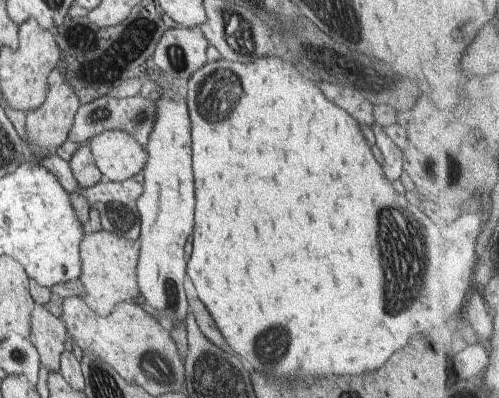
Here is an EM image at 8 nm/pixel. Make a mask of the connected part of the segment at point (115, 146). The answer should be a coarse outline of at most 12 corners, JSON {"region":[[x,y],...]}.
{"region":[[122,130],[88,141],[103,178],[128,181],[148,153]]}

